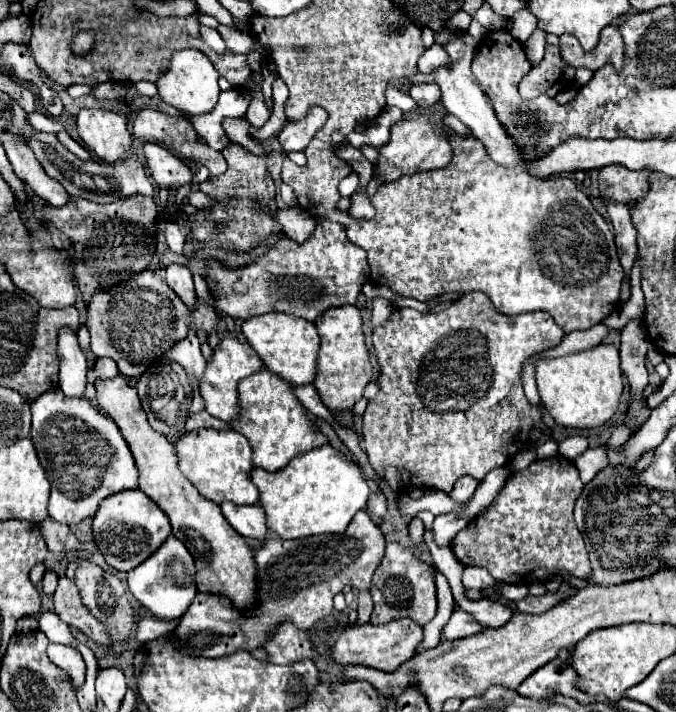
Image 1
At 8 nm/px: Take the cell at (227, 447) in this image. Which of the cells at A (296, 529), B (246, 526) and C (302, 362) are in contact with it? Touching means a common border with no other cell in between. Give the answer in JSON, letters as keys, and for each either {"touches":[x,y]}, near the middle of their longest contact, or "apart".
{"A":{"touches":[254,484]},"B":{"touches":[237,503]},"C":"apart"}

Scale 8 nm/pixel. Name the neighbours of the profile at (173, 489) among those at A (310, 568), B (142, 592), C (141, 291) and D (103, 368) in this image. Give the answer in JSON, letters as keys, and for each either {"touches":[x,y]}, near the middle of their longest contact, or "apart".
{"A":{"touches":[231,600]},"B":{"touches":[190,555]},"C":{"touches":[127,376]},"D":{"touches":[106,379]}}

